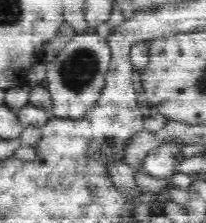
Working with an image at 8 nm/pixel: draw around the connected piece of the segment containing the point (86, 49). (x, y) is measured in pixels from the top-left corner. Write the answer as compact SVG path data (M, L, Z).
M95 31L76 33L70 42L60 50L54 60L47 63L48 90L53 100L53 115L57 118L84 120L96 106L105 85L105 76L111 61L107 41Z

